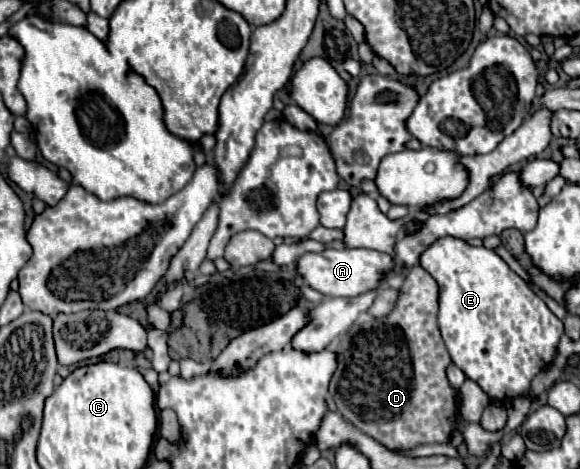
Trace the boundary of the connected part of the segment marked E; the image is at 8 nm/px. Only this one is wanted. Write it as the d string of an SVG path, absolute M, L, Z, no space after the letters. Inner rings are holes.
M444 237L422 253L420 265L440 287L438 325L442 327L442 339L452 363L460 367L468 379L478 383L490 401L508 405L512 399L526 395L534 375L554 361L558 341L564 333L562 321L492 249L470 247L462 239Z

